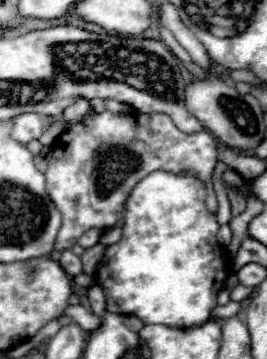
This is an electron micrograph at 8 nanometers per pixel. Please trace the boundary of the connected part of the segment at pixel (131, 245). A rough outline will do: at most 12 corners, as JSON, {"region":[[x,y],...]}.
{"region":[[153,172],[95,274],[109,312],[203,326],[229,276],[195,176]]}

